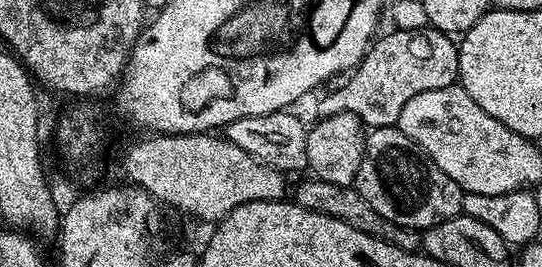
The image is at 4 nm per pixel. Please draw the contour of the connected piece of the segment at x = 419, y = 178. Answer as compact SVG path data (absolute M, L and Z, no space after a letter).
M396 125L374 127L366 134L363 161L359 165L355 186L375 213L387 217L387 221L395 221L395 225L414 229L434 227L463 211L461 187Z

